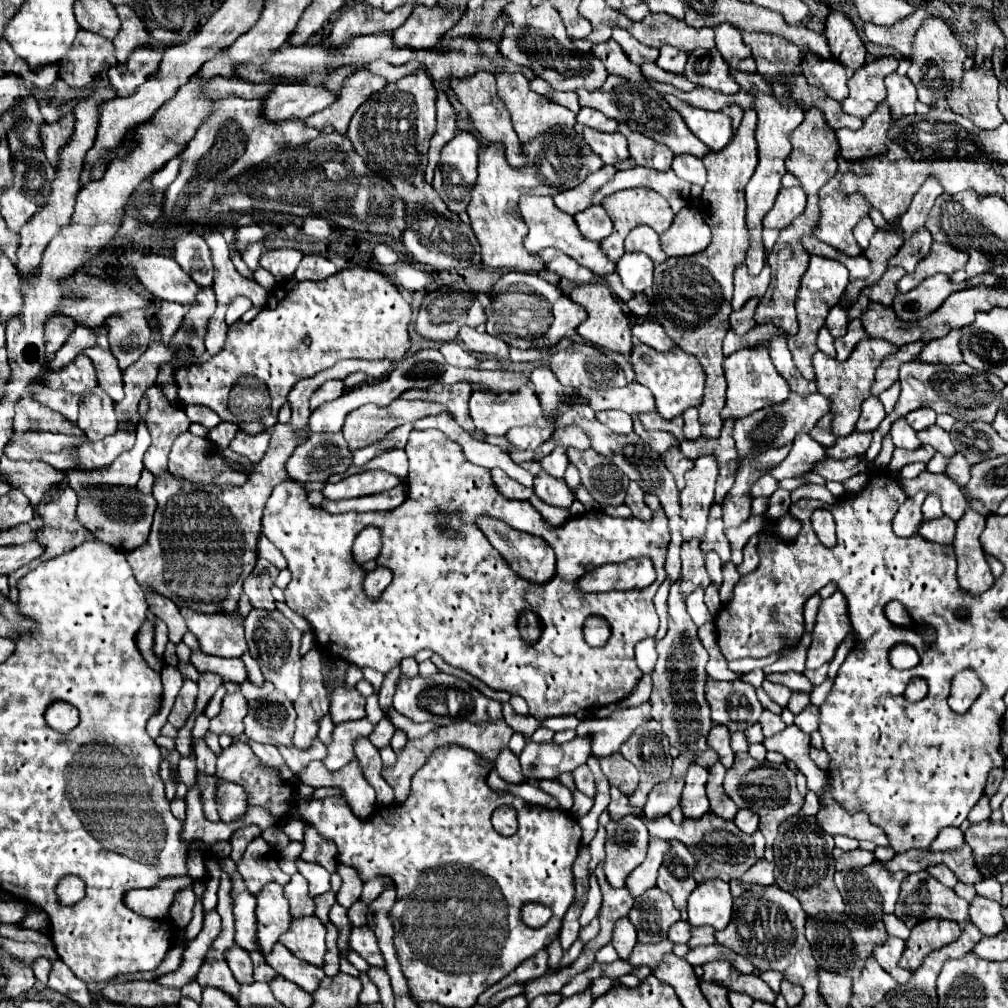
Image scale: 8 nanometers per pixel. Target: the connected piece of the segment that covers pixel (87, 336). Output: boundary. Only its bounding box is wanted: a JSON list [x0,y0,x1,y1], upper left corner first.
[50,326,96,368]

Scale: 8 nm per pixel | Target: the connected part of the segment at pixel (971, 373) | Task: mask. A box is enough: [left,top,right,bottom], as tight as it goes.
[866,360,1006,460]

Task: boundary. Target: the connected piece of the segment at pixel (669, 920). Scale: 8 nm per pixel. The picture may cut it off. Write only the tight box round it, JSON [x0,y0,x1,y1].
[628,888,680,944]

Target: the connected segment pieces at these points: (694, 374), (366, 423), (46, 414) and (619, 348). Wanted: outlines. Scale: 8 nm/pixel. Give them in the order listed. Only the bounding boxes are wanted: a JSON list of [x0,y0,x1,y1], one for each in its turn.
[[632,346,706,420],[344,398,446,450],[14,396,84,436],[570,282,632,358]]

